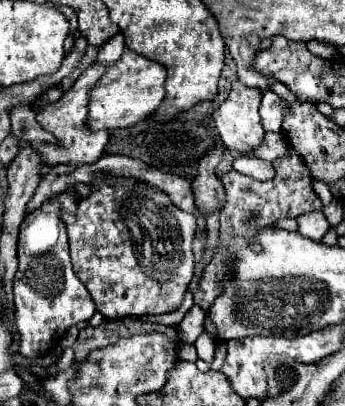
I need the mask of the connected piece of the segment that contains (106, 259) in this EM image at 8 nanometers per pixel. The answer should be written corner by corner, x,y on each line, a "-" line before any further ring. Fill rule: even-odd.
105,175
103,179
91,181
91,193
85,199
79,199
77,203
77,213
65,213
63,217
65,227
67,227
67,237
69,237
69,247
71,247
71,263
75,275
83,281
83,285
89,289
91,299
97,305
97,311
103,313
107,319
121,319
127,315
163,315
171,313
181,305
181,299
187,291
189,281
193,279
193,267
195,267
195,257
193,257
193,233
197,231
197,219
191,213
181,211
179,207
173,205
173,201
163,193
161,189
149,187
147,183
133,179
133,177
115,177
115,175

